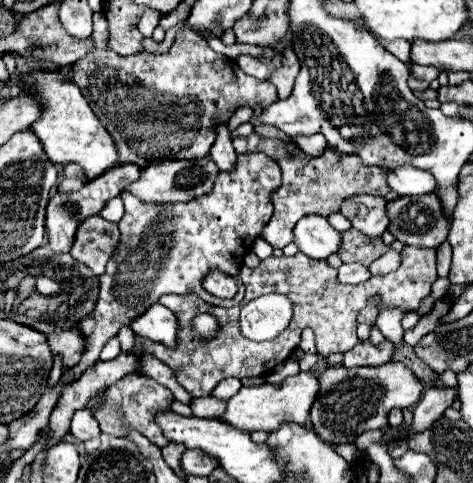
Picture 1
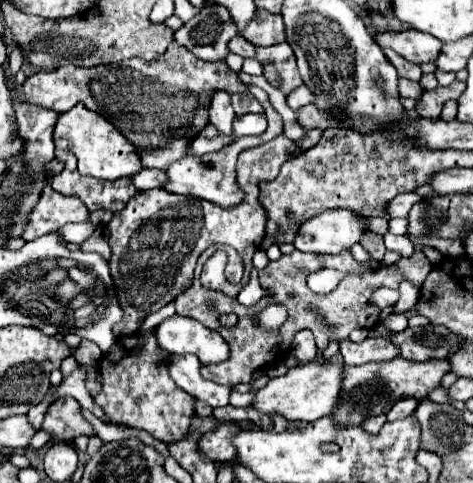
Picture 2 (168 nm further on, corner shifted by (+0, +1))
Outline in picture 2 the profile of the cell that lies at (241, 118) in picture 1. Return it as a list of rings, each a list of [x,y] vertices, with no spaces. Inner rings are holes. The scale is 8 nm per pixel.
[[[246,93],[246,95],[234,95],[232,97],[232,107],[234,107],[234,113],[238,117],[242,117],[246,113],[260,113],[262,111],[262,105],[250,93]]]

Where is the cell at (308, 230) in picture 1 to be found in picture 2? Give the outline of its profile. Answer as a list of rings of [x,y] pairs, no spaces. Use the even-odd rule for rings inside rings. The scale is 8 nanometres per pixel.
[[[342,209],[322,211],[308,221],[296,233],[294,247],[306,253],[338,255],[358,243],[358,235],[366,231],[364,223],[358,223],[356,215]]]

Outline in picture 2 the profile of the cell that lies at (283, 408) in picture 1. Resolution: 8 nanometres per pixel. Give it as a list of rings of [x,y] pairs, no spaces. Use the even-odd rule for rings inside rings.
[[[310,361],[306,365],[298,365],[288,369],[286,375],[274,377],[268,381],[266,387],[256,391],[254,403],[250,407],[266,413],[268,417],[282,415],[288,423],[300,421],[310,423],[324,415],[330,415],[334,409],[334,399],[338,399],[338,383],[342,379],[342,363],[324,363],[318,365],[316,361]]]

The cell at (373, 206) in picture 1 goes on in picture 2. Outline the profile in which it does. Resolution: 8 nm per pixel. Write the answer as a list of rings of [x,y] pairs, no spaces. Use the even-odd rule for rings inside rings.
[[[402,193],[402,195],[396,195],[396,197],[386,205],[388,217],[390,217],[390,219],[394,219],[394,217],[406,217],[408,211],[410,211],[410,207],[412,207],[418,199],[422,199],[422,197],[416,195],[416,193]]]

